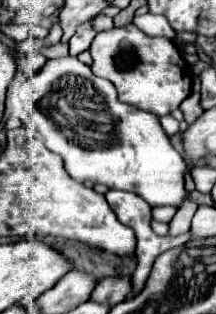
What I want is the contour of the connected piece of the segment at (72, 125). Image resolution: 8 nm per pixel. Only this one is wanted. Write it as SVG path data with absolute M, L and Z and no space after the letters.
M60 57L50 59L46 65L30 77L20 87L20 97L26 113L36 123L40 135L44 137L46 147L60 155L64 161L64 169L76 181L92 181L104 183L110 189L132 191L140 195L148 205L172 205L180 207L186 189L184 189L184 171L186 161L182 155L170 145L168 135L160 125L160 117L148 111L140 111L134 105L122 103L116 97L116 89L102 77L96 77L88 65L78 61L76 57Z

